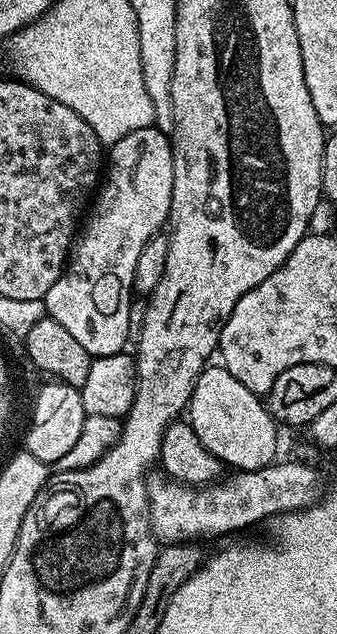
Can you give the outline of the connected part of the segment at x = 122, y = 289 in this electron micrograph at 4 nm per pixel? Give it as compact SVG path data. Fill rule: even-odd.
M155 125L111 143L106 162L106 177L90 206L92 215L83 219L64 272L43 299L47 317L58 320L93 356L119 354L129 345L134 264L148 241L165 229L174 184L172 144Z

